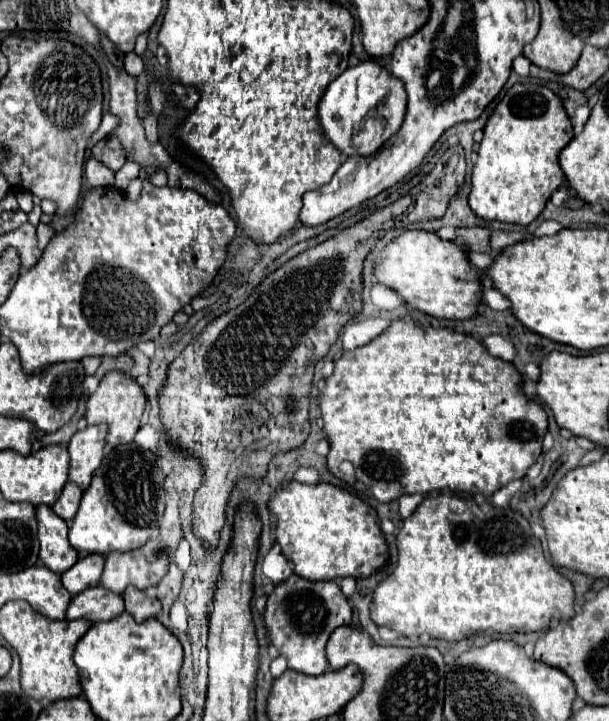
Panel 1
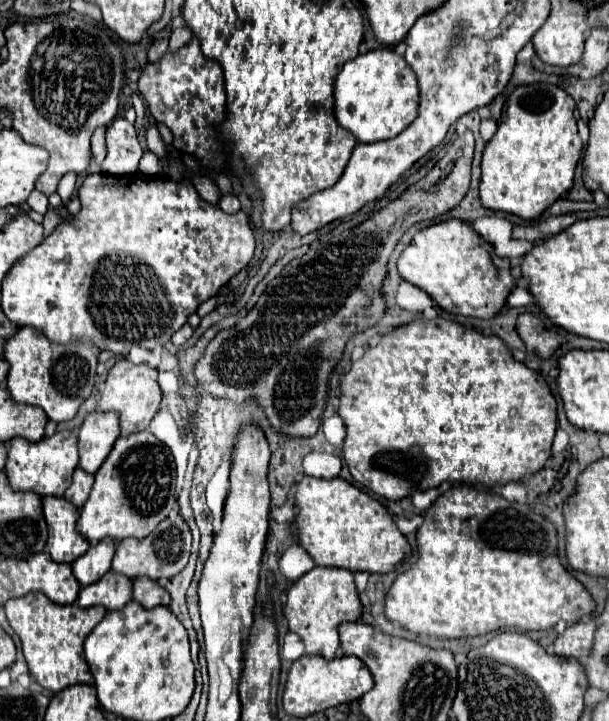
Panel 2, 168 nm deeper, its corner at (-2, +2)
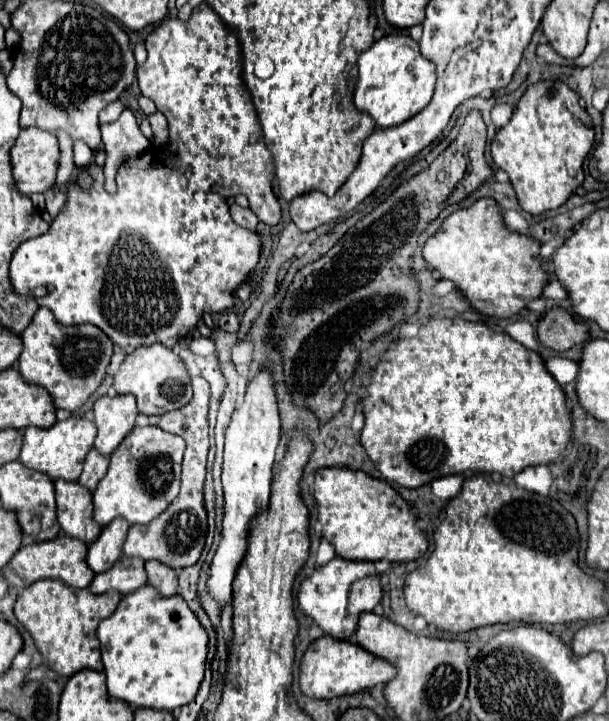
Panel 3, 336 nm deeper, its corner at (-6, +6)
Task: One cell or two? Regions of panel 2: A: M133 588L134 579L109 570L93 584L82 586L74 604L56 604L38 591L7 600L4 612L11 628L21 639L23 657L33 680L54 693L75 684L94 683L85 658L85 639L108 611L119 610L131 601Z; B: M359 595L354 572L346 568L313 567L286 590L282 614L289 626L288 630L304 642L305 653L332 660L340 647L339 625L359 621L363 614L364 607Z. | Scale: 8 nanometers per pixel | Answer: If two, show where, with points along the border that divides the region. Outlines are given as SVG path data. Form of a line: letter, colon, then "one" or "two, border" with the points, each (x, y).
A: two, border (77, 601), (83, 607), (99, 604), (107, 611)
B: one

